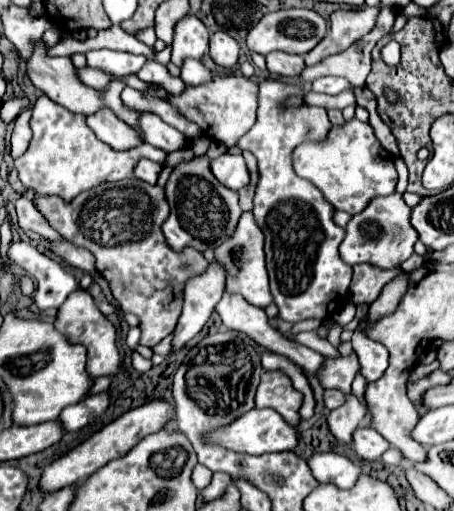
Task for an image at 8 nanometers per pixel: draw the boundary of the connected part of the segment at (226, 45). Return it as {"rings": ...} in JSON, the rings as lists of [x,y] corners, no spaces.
{"rings":[[[216,31],[210,37],[210,57],[214,59],[216,65],[226,69],[234,67],[238,63],[238,53],[240,53],[240,47],[236,39],[226,35],[224,31]]]}

